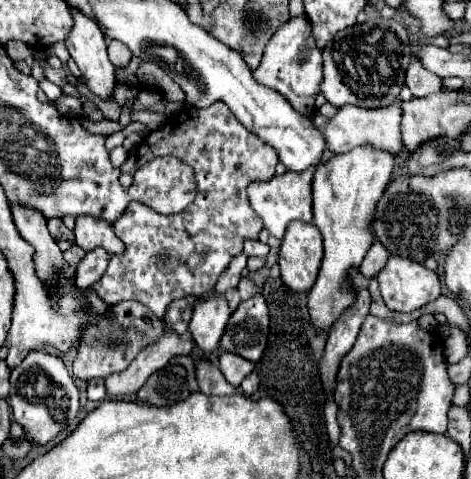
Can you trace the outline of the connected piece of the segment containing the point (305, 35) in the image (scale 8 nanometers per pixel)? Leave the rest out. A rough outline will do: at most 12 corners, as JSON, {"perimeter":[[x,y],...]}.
{"perimeter":[[306,16],[268,42],[254,78],[304,116],[320,92],[322,56]]}

